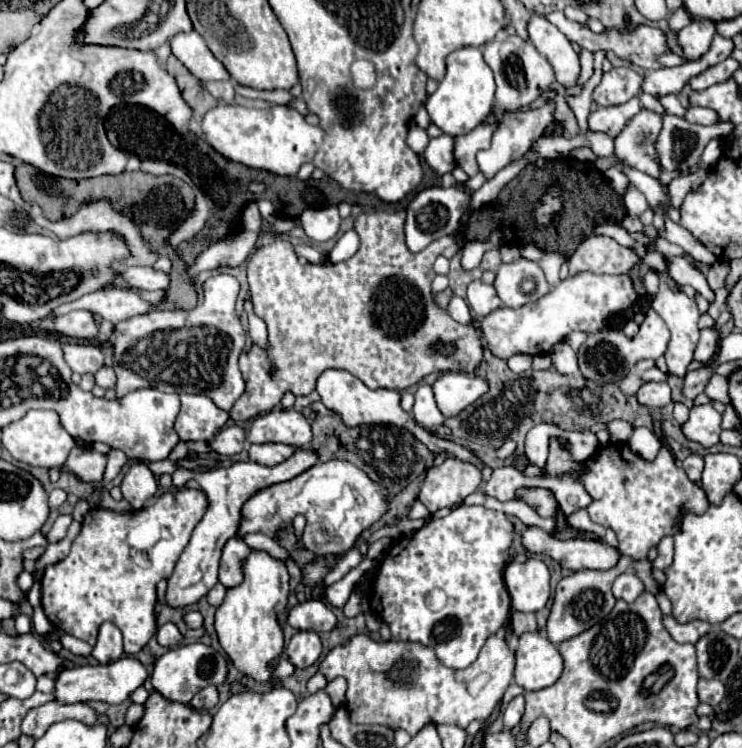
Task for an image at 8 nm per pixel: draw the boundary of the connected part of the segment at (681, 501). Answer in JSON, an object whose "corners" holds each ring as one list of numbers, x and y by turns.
{"corners":[[611,443,597,449,589,457,589,465,589,473,581,477,585,489,593,497,593,503,587,507,589,517,603,527,611,527,617,535,621,553,631,559,645,561,651,547,657,547,663,537,679,531,679,521,687,513,701,515,709,505,705,491,675,465,667,447,659,451,655,461,645,461,627,445]]}

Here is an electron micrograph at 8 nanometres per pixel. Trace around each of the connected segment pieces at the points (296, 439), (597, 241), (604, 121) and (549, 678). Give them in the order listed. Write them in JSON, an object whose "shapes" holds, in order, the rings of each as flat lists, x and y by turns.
{"shapes":[[[283,409,255,417,245,439,249,443,287,443,303,447,311,441,311,435,311,425,303,413]],[[597,235,583,241,575,249,569,259,569,273,577,275,581,271,591,271,619,275,633,269,637,263,641,263,641,257,635,253,635,249,623,247,611,237]],[[633,97,621,105,601,107,589,115,589,129,617,137,617,133,621,133,621,129,625,127,625,121,629,121,629,117,635,117,639,111,641,111,639,97]],[[525,633,519,637,515,683,525,691,537,691,553,685,563,671,563,659,555,643,541,633]]]}

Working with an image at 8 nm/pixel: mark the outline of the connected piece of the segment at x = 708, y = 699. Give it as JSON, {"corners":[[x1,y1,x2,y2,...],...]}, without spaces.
{"corners":[[699,679,697,695,701,703,709,703,711,707,715,707,725,697,725,685,717,679]]}

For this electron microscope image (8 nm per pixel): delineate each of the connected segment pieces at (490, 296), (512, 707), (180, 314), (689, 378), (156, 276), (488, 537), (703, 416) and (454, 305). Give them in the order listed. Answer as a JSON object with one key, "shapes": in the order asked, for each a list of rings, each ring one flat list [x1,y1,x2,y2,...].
{"shapes":[[[473,281,467,289,467,299,469,299,469,305,471,309,479,315,479,317,485,317,489,315,491,311,503,307,503,301,497,297,495,293,495,287,493,285,485,285,483,281]],[[523,695,515,697,503,711,503,721,505,721,505,727,507,729,515,729,523,717,523,709,525,709,525,699]],[[213,275,203,287,203,299,197,307,189,311,155,311,139,317,131,317,123,323,117,323,113,349,115,349,115,373,117,373,117,397,123,397,135,389,155,387,165,393,201,393,213,399,213,403,229,411,233,403,243,395,245,381,239,371,239,355,245,347,245,329,235,313,235,299,239,295,239,281,229,275]],[[703,367,703,369,697,369,697,371,691,371,683,377,683,397,687,399,695,399,699,393,703,393,705,389,705,383,709,379,709,375,713,373,711,367]],[[153,267,121,269,121,279,127,281,127,285,133,289,145,289,145,291,167,291,169,289,169,273,157,271]],[[459,505,459,507,453,509,447,517,423,525,423,527,421,527,419,531,415,531,413,535,405,535,405,537,401,537,401,539,395,539,395,541,391,543,391,547,387,549,385,557,381,559,379,567,377,567,375,585,373,585,373,599,371,599,373,611,389,625,391,635,393,635,395,641,417,641,417,643,421,643,421,645,427,645,427,647,431,647,431,649,437,653,437,659,439,659,443,665,451,667,451,669,465,669,465,667,469,667,469,665,477,659,477,655,479,655,483,643,487,641,487,637,495,635,495,633,505,625,505,621,507,621,507,617,509,617,511,597,509,597,507,587,505,587,505,581,503,581,503,569,505,569,505,565,507,565,505,561,509,559,509,547,511,547,511,543,513,543,513,535,515,535,515,525,513,525,513,521,511,521,505,513,493,511,493,509,485,509,485,507,481,507,481,505]],[[711,403,693,407,689,421,683,425,683,433,687,439,697,441,703,447,711,447,719,443,721,413,717,413]],[[453,297,453,301,449,303,449,315,459,321,459,323,471,323,471,313,469,313,469,307,467,303,461,299,461,297]]]}

